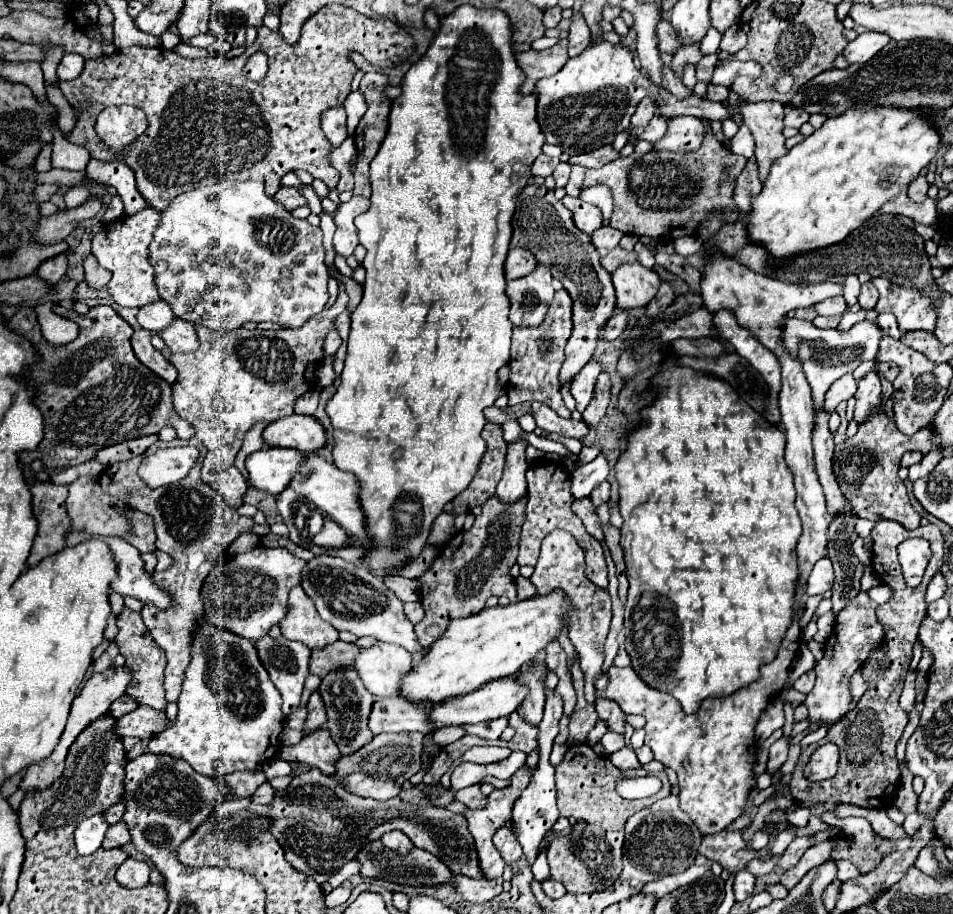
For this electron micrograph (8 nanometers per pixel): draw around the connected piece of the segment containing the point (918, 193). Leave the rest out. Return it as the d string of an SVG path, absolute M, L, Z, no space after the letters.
M918 176L916 180L912 180L908 187L908 197L912 202L924 202L926 200L926 192L928 192L928 180L926 176Z

